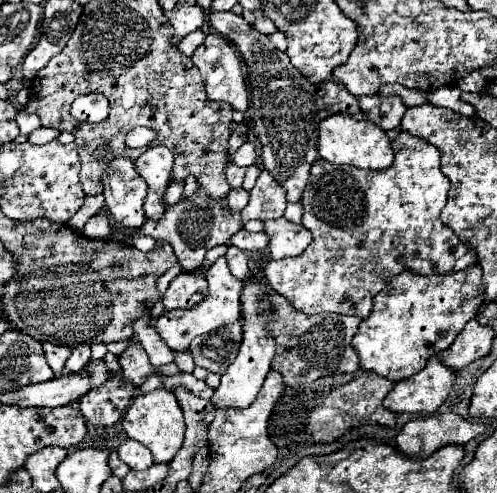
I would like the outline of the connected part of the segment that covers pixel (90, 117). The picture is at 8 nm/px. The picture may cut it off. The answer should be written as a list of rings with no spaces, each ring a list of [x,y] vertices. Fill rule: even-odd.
[[[102,94],[78,96],[71,105],[70,113],[78,120],[102,122],[108,116],[108,100]]]

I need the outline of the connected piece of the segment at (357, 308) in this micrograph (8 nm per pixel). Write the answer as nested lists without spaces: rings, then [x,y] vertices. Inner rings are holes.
[[[402,130],[398,134],[396,140],[392,140],[392,148],[394,148],[394,164],[386,170],[378,170],[378,172],[372,172],[372,170],[360,170],[360,168],[354,168],[354,166],[346,166],[346,164],[330,164],[326,160],[316,160],[310,168],[310,178],[308,178],[308,184],[304,188],[304,196],[302,196],[302,206],[304,206],[304,216],[302,216],[302,224],[312,232],[314,240],[312,244],[300,254],[300,256],[294,256],[294,258],[282,258],[282,260],[270,260],[266,262],[264,266],[264,276],[268,280],[268,284],[278,292],[282,294],[296,310],[312,316],[312,314],[320,314],[320,312],[336,312],[336,314],[350,314],[350,316],[358,316],[358,318],[366,318],[372,310],[372,298],[394,278],[398,276],[400,272],[404,270],[410,270],[414,274],[424,274],[424,276],[430,276],[430,274],[444,274],[444,272],[458,272],[458,270],[464,270],[472,264],[478,264],[478,258],[476,258],[476,252],[474,248],[468,248],[465,242],[460,240],[450,228],[446,228],[442,222],[440,222],[440,210],[446,206],[446,194],[448,194],[448,188],[450,188],[450,180],[442,174],[440,170],[440,154],[438,154],[438,148],[434,148],[432,144],[428,144],[426,140]]]

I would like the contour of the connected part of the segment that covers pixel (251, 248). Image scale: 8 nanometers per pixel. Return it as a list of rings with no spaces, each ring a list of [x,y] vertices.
[[[240,230],[232,236],[230,242],[244,252],[258,252],[258,250],[264,250],[268,246],[268,236],[264,232],[254,234],[254,232],[248,232],[248,230]]]

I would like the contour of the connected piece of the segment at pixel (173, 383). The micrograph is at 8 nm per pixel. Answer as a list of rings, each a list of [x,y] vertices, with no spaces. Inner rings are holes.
[[[178,374],[178,376],[170,376],[170,378],[164,378],[162,384],[164,384],[166,390],[176,388],[176,386],[186,386],[194,396],[206,398],[206,400],[210,400],[210,396],[212,396],[212,392],[214,392],[204,380],[198,380],[194,374]]]

